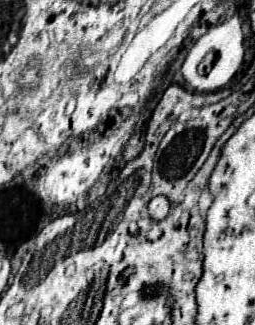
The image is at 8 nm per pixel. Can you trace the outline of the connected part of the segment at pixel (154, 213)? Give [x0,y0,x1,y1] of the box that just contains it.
[147,196,171,222]

